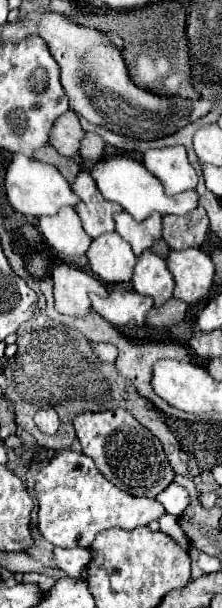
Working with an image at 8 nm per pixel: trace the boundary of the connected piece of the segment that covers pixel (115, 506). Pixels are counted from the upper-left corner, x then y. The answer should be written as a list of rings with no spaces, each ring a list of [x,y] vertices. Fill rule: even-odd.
[[[65,450],[59,456],[55,456],[37,476],[35,476],[35,498],[37,498],[37,506],[39,506],[39,532],[41,536],[61,548],[73,548],[73,546],[91,546],[95,534],[109,530],[109,528],[125,528],[125,530],[133,530],[137,526],[145,526],[153,520],[159,520],[167,510],[163,508],[161,502],[153,500],[153,498],[137,498],[137,496],[129,496],[127,492],[123,492],[121,488],[117,488],[115,484],[111,484],[101,472],[97,472],[95,462],[81,454],[81,452],[71,452]]]

